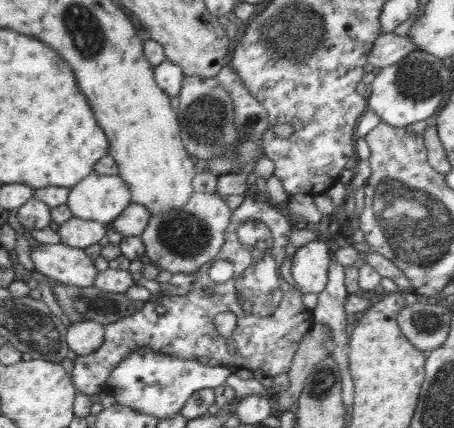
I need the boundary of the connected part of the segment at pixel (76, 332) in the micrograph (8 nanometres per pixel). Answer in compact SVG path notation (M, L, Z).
M78 321L67 327L68 349L78 356L88 355L97 350L104 341L105 326L96 321Z

